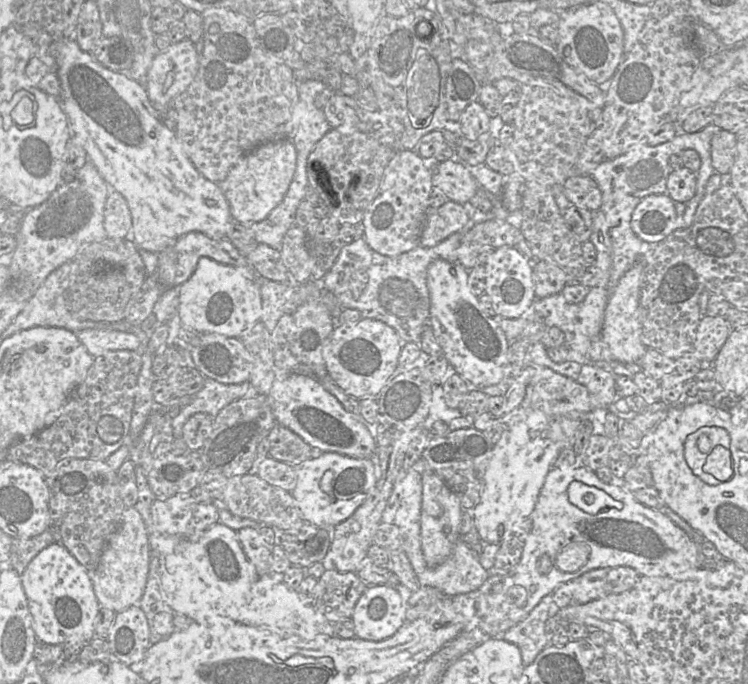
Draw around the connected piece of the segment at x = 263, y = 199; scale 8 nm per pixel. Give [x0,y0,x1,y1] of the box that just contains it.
[218,139,296,224]

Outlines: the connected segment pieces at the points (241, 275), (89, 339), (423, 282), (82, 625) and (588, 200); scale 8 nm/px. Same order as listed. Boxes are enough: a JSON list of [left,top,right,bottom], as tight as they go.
[[179,257,262,338],[76,328,140,358],[320,228,468,344],[21,541,100,645],[563,176,602,212]]

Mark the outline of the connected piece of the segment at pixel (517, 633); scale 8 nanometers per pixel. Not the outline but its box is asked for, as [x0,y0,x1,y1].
[501,594,559,667]

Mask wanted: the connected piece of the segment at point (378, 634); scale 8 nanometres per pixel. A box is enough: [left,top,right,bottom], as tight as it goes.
[351,584,411,641]

